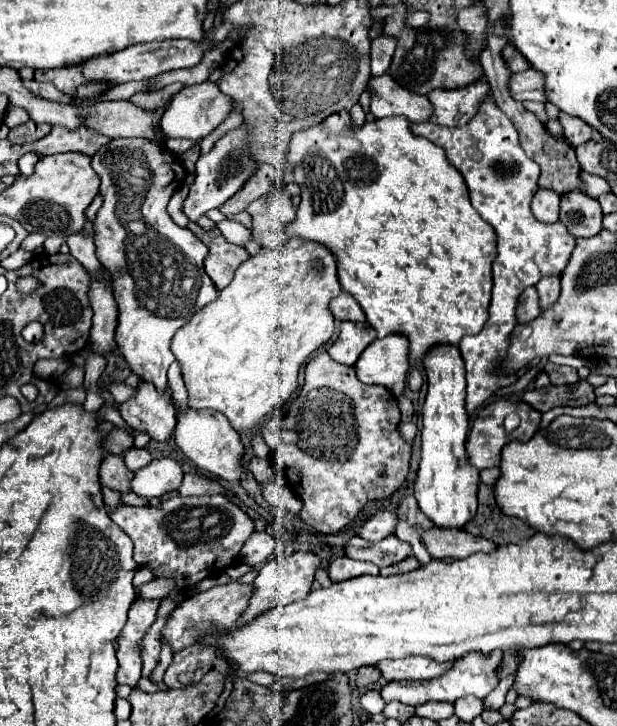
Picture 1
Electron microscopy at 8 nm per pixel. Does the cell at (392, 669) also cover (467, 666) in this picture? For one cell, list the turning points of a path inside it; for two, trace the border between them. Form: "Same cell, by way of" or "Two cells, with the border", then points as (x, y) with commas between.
Two cells, with the border (389, 682), (401, 680), (435, 679), (436, 677), (445, 675), (448, 671), (450, 671), (450, 669), (452, 669), (452, 667), (457, 663), (457, 660)

